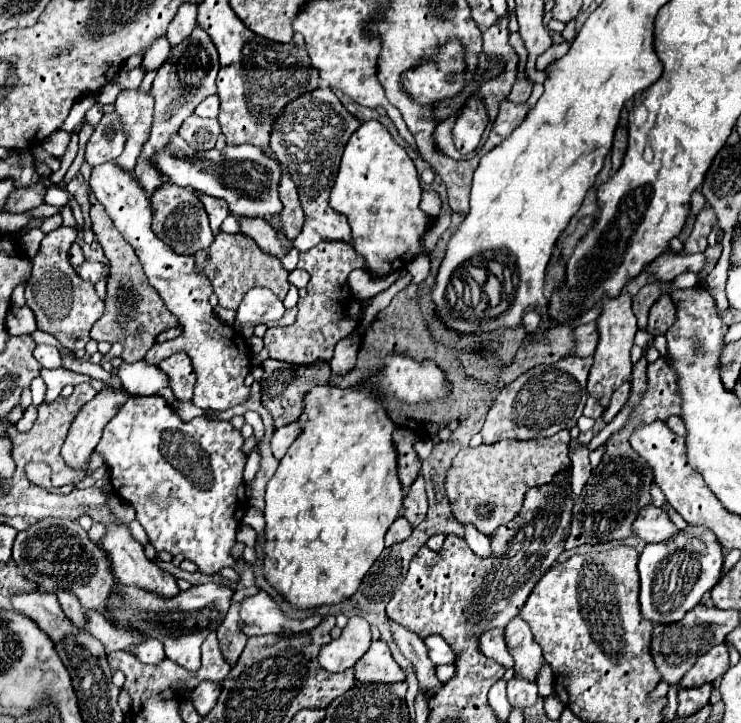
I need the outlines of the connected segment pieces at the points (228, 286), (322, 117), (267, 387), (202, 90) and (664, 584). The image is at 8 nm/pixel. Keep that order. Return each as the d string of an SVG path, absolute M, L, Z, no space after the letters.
M218 232L214 236L214 242L210 244L210 248L194 254L194 260L196 260L196 270L198 272L202 270L204 274L208 274L208 280L212 282L214 294L218 296L218 304L222 308L236 310L238 304L242 302L244 294L254 286L270 288L282 300L288 292L288 272L284 270L280 258L276 258L268 252L262 252L260 246L242 232L238 232L238 234Z
M316 88L310 94L294 98L272 124L270 150L296 184L306 216L304 228L294 240L294 248L300 252L306 252L324 240L350 240L348 220L328 204L328 194L334 186L344 146L358 126L360 120L342 106L330 88Z
M266 360L262 364L264 368L264 376L262 376L262 404L264 408L272 414L274 418L274 426L286 426L298 420L298 414L302 410L302 400L304 394L320 384L328 384L328 378L332 374L330 364L328 362L314 362L314 364L290 364L290 362L282 362L282 360Z
M196 26L194 32L180 44L170 48L168 60L156 70L156 78L150 88L150 96L154 98L154 122L150 130L150 138L146 140L142 154L134 166L134 178L144 188L148 196L152 196L164 182L164 174L152 164L152 156L158 150L164 150L170 144L170 138L178 134L182 122L194 112L194 108L210 94L216 94L216 74L218 74L218 52L212 44L210 36Z
M678 530L670 540L646 544L640 562L640 610L652 622L678 622L692 610L704 592L718 584L724 564L724 548L708 550L702 536L686 540L686 530Z

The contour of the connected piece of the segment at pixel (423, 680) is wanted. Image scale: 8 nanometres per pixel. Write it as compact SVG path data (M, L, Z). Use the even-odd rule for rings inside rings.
M388 618L388 624L390 624L390 630L392 630L392 636L394 636L396 646L400 648L400 652L416 668L416 676L418 676L418 682L420 682L420 690L424 690L426 694L432 694L438 688L440 682L434 676L434 664L430 662L430 658L426 654L424 640L418 634L410 632L408 628L404 628L402 624L398 624L398 622L394 622L390 618Z

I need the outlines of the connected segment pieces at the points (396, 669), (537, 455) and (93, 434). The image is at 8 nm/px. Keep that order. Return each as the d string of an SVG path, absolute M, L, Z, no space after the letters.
M382 640L372 642L370 650L354 666L358 682L400 682L404 680L402 668L390 656L388 644Z
M561 430L550 438L500 440L496 444L480 444L478 448L462 448L446 478L452 514L460 524L472 522L482 534L490 536L502 522L508 522L518 514L530 486L546 484L554 474L570 468L570 440L569 430Z
M104 384L104 388L90 402L86 402L86 406L80 408L62 446L62 458L66 464L72 468L86 466L90 454L100 442L104 426L116 416L128 398L128 390L116 390L110 384Z

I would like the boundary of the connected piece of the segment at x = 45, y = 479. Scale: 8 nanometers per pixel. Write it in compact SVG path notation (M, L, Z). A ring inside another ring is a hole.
M28 464L26 466L26 476L30 482L46 488L48 492L54 492L50 481L50 468L46 464Z

